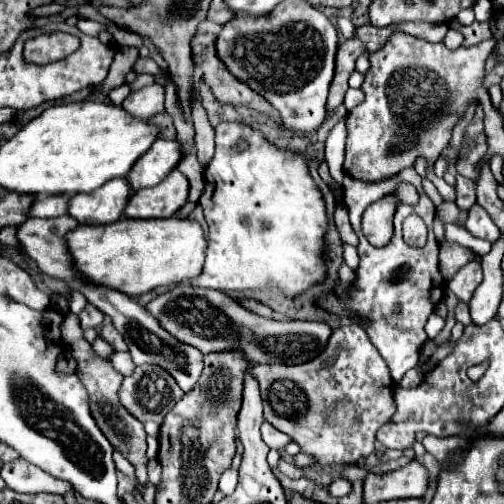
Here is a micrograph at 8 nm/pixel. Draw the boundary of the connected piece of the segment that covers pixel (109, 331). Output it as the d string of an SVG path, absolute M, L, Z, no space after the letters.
M112 324L102 326L100 336L102 336L106 342L110 342L110 344L112 344L116 350L128 350L128 346L126 346L126 342L124 342L122 334L120 334L118 330L114 330L114 326L112 326Z

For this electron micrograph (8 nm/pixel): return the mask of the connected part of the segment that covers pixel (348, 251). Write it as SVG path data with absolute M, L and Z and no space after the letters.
M346 243L343 244L343 258L352 270L357 268L360 261L357 248Z

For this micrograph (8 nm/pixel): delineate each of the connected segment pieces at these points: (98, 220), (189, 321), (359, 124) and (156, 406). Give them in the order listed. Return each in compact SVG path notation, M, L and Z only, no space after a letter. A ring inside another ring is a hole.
M112 178L92 194L76 194L68 202L68 212L80 224L110 224L122 218L124 206L132 196L126 178Z
M184 284L156 296L146 308L180 342L192 344L204 354L240 350L250 364L304 364L316 358L332 336L332 328L324 322L276 322L246 310L220 290L202 290Z
M394 32L382 50L368 56L370 68L362 90L366 94L364 104L348 112L348 140L346 140L346 160L344 172L362 182L382 182L382 178L392 178L404 168L412 168L422 156L440 156L452 138L456 122L466 114L472 102L480 102L484 112L496 110L490 102L488 90L484 88L484 64L492 54L496 40L484 40L474 46L464 46L450 50L444 42L430 44L426 40Z
M150 364L138 366L134 370L134 374L126 376L124 382L122 382L122 386L120 386L120 402L122 402L122 406L132 416L136 416L140 422L152 420L156 424L162 424L168 406L172 406L172 402L178 402L182 396L184 396L184 392L176 384L176 380L164 368L150 366Z

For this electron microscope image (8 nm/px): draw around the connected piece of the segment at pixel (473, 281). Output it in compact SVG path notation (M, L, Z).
M476 256L474 262L462 266L456 276L448 282L448 290L452 290L460 300L468 302L472 298L472 292L482 282L482 268L480 268L480 256Z

